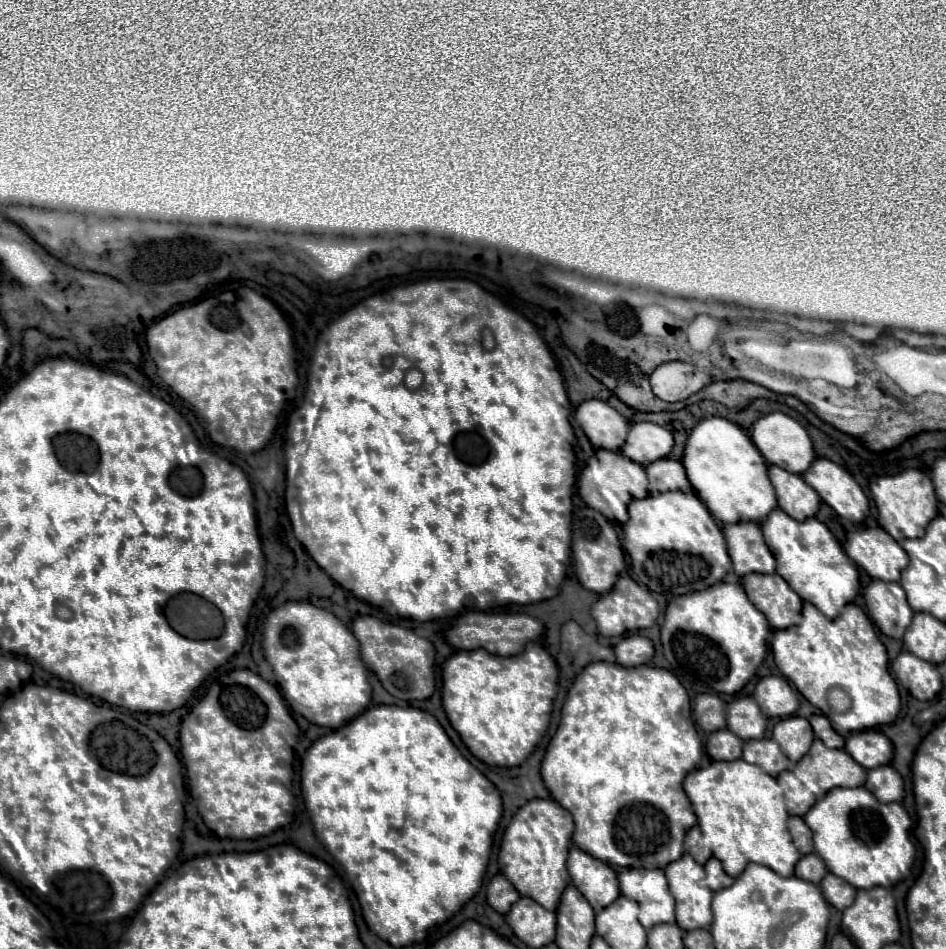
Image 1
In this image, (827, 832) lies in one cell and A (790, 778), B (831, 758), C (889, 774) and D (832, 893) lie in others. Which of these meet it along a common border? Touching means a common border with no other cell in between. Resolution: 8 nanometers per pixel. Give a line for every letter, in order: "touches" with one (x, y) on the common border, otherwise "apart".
A: touches (815, 803)
B: touches (845, 787)
C: touches (878, 798)
D: touches (843, 879)

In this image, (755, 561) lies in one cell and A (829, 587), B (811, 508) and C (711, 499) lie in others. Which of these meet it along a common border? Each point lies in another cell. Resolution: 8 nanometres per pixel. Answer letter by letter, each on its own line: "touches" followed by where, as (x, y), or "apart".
A: touches (768, 547)
B: apart
C: touches (741, 521)

